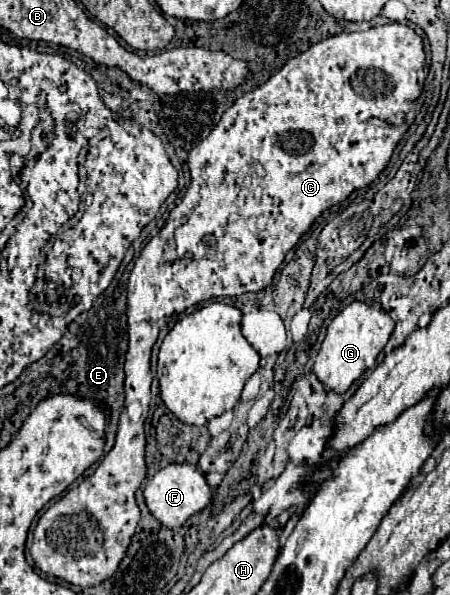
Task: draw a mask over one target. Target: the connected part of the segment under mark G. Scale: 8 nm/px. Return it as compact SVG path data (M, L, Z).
M352 302L330 322L326 338L314 360L314 374L324 388L344 394L366 370L374 368L376 358L386 346L392 330L394 322L382 308L364 302Z

